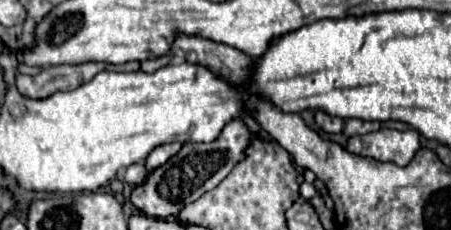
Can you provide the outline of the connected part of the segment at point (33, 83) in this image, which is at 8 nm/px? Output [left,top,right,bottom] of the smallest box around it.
[17,62,139,98]

